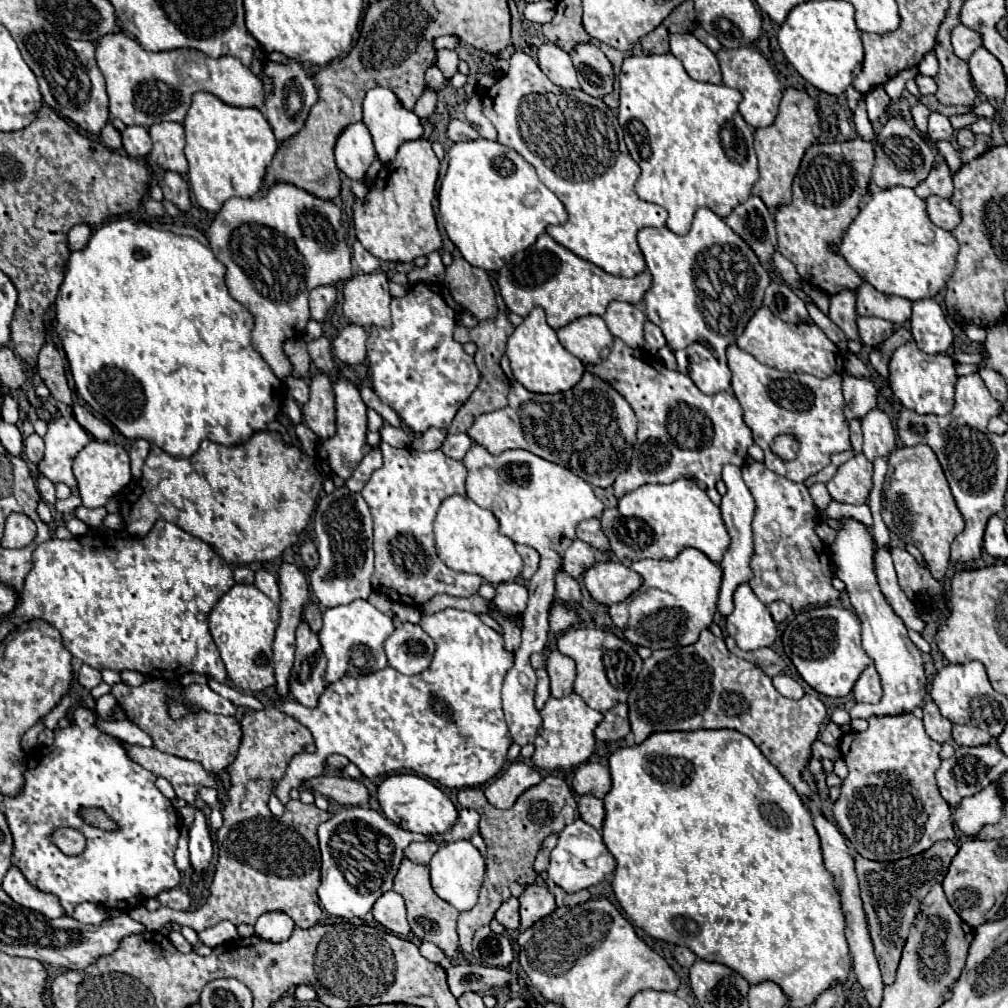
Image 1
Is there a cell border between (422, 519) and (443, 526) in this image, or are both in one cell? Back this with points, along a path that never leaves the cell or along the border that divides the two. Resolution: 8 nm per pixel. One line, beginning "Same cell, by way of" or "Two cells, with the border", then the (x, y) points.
Two cells, with the border (466, 494), (455, 494), (448, 497), (439, 508), (433, 524), (435, 548), (438, 557), (450, 569), (479, 575), (484, 581)

